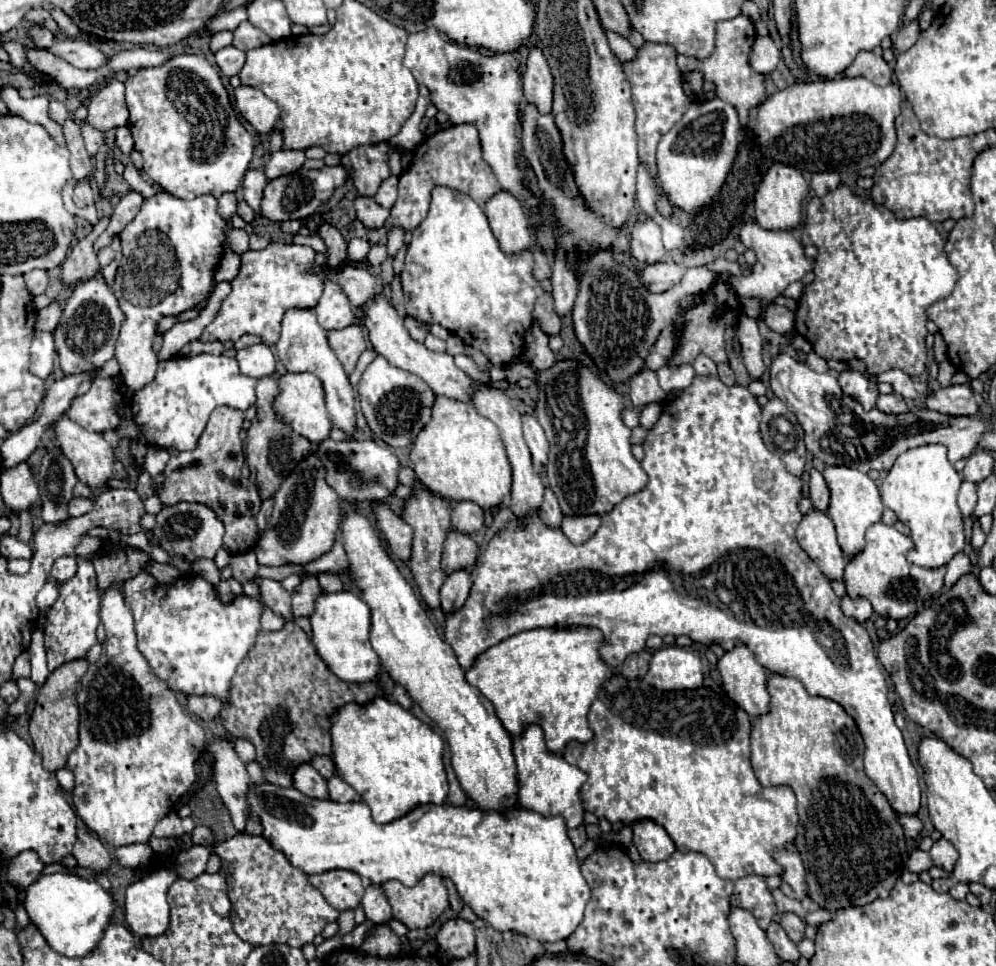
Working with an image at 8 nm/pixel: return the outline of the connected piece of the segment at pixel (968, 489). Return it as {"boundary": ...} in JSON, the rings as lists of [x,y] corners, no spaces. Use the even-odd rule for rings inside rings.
{"boundary":[[[963,482],[963,484],[961,484],[957,504],[959,504],[961,518],[967,520],[969,514],[973,512],[973,508],[975,508],[975,504],[977,504],[977,494],[975,494],[975,484],[973,484],[973,482]]]}

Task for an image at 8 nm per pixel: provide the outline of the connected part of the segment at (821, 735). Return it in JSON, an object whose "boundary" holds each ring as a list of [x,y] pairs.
{"boundary":[[[769,674],[767,692],[771,698],[769,712],[757,716],[752,723],[751,766],[763,786],[785,784],[797,794],[799,828],[795,848],[807,870],[811,900],[823,908],[839,910],[887,898],[893,884],[901,878],[909,854],[897,814],[863,770],[863,738],[855,720],[841,704],[807,694],[803,684],[789,676]]]}

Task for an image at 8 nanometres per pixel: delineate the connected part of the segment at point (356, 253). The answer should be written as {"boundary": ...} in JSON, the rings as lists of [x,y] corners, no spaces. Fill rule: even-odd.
{"boundary":[[[352,238],[348,242],[347,257],[351,261],[362,261],[366,259],[370,247],[371,244],[369,244],[367,240],[362,238]]]}

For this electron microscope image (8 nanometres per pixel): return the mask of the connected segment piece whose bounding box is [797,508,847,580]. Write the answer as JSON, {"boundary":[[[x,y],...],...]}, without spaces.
{"boundary":[[[813,508],[803,514],[797,528],[797,542],[829,580],[843,578],[843,568],[847,562],[837,544],[835,526],[825,512]]]}

